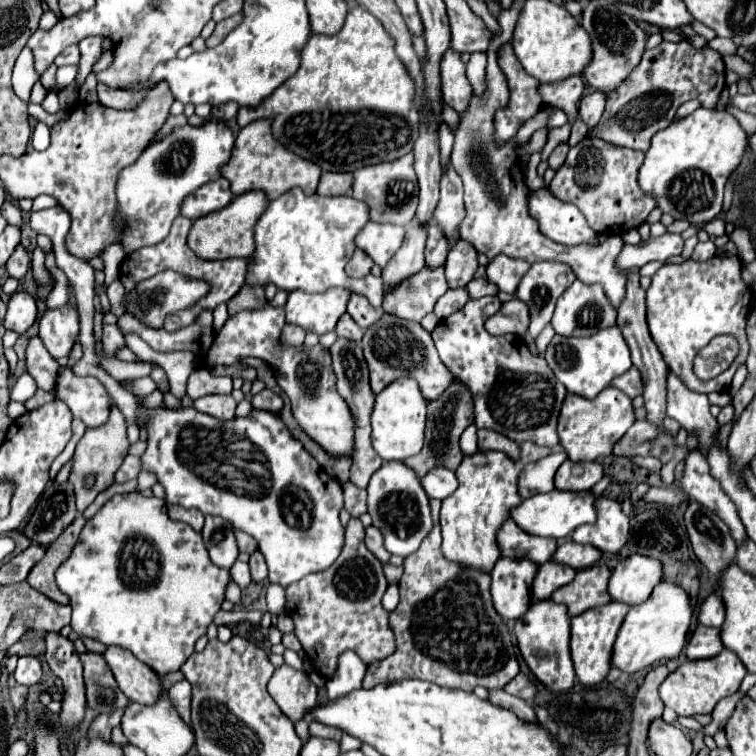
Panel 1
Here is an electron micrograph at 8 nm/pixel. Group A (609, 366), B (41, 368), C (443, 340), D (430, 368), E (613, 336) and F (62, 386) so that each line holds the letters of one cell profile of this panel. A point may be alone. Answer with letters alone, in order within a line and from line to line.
A E
B
C
D
F

